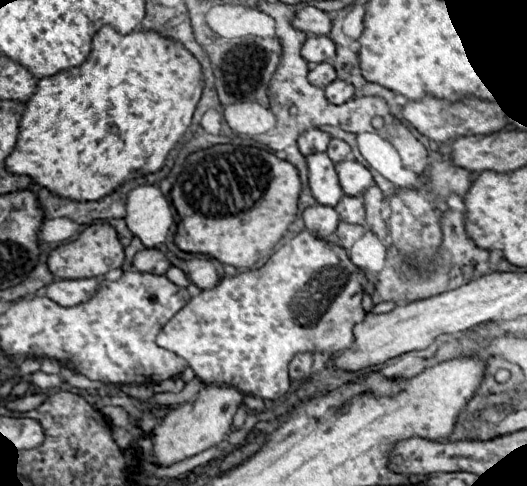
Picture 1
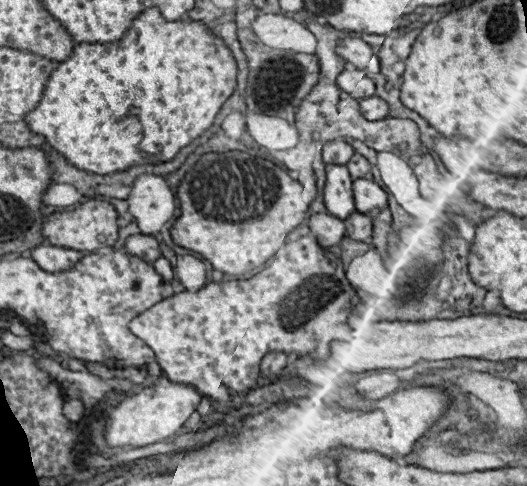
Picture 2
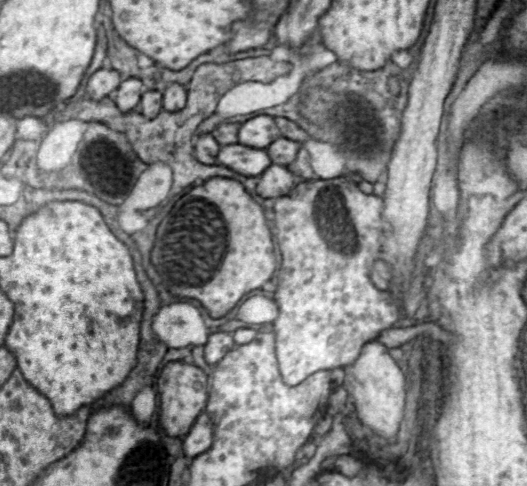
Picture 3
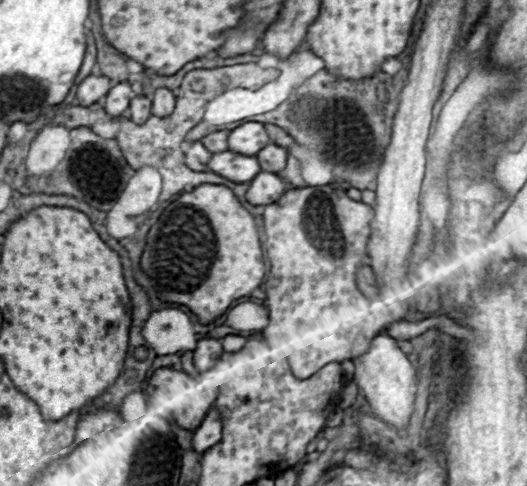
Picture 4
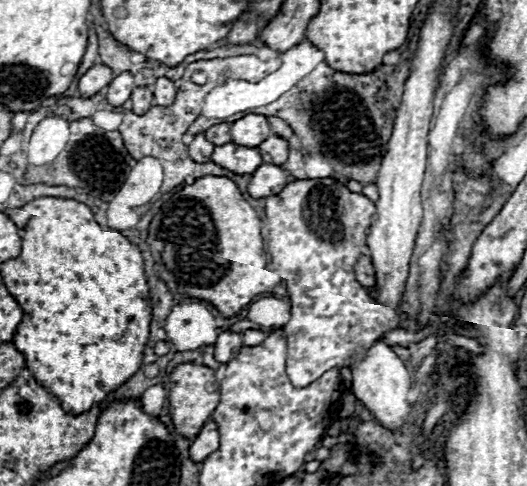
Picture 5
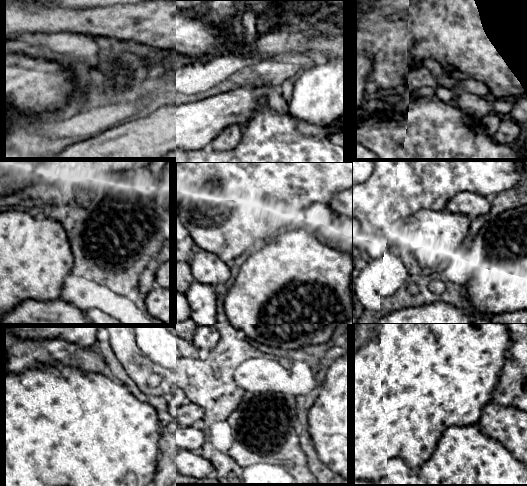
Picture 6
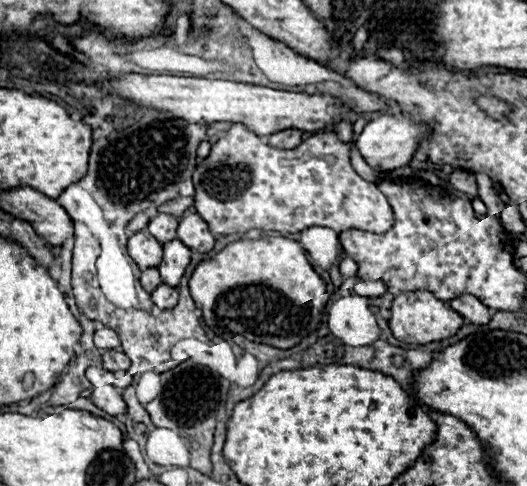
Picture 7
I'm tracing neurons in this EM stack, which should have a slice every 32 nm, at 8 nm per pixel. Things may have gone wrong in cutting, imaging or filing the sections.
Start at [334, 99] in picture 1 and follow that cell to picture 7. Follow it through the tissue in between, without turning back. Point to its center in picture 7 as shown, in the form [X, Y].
[105, 338]

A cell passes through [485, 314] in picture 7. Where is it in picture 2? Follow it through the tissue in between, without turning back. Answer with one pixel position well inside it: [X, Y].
[51, 259]

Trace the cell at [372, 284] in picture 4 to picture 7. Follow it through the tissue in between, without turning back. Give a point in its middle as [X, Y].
[287, 139]

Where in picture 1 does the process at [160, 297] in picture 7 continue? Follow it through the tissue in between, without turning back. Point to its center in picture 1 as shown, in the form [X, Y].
[315, 141]

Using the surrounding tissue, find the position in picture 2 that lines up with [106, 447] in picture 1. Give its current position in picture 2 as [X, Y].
[56, 419]

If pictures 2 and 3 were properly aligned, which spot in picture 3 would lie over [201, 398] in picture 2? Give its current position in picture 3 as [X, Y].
[380, 340]

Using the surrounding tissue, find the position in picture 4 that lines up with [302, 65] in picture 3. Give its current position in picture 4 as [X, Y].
[291, 72]

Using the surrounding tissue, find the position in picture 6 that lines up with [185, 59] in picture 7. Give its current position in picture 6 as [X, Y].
[116, 108]

